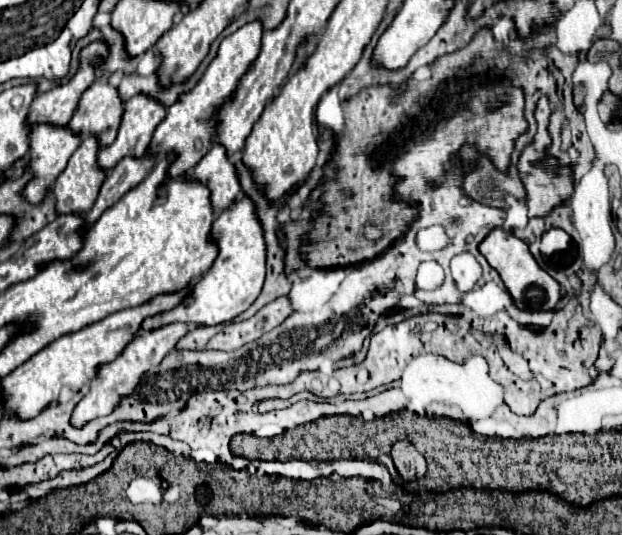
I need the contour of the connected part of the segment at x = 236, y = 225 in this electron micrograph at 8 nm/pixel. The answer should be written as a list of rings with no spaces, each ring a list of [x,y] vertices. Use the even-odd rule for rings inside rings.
[[[242,197],[240,201],[234,201],[232,207],[222,211],[212,223],[210,241],[218,245],[218,257],[214,265],[208,269],[206,277],[198,279],[192,285],[190,293],[172,311],[148,317],[140,327],[142,331],[150,331],[160,323],[178,323],[178,321],[196,327],[220,325],[232,321],[254,303],[264,285],[264,263],[266,263],[266,245],[260,221],[254,211],[254,203],[248,197]]]

